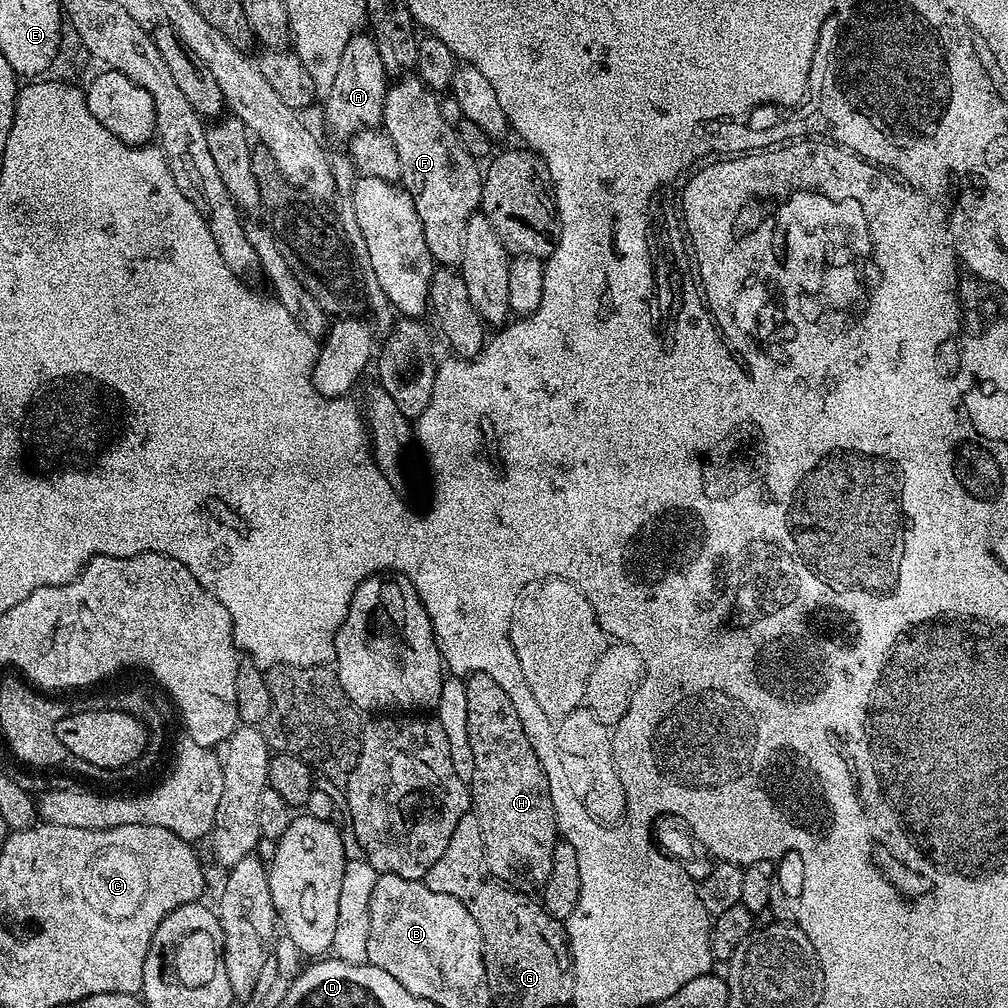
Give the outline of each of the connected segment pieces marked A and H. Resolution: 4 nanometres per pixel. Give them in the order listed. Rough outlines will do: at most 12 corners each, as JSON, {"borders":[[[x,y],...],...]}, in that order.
{"borders":[[[371,35],[340,53],[324,120],[336,136],[380,128],[390,77]],[[473,672],[471,807],[492,873],[532,894],[558,842],[506,690]]]}

